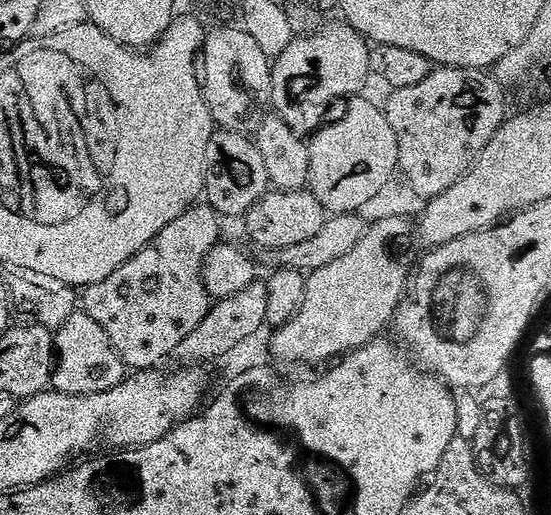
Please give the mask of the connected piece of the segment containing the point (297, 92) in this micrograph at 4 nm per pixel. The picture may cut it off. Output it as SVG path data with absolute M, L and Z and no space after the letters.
M329 26L317 31L294 37L283 52L272 63L273 100L272 109L276 117L291 128L291 132L302 136L312 136L326 121L324 106L332 104L336 98L342 100L362 93L365 81L371 78L369 69L370 43L362 38L352 26Z

